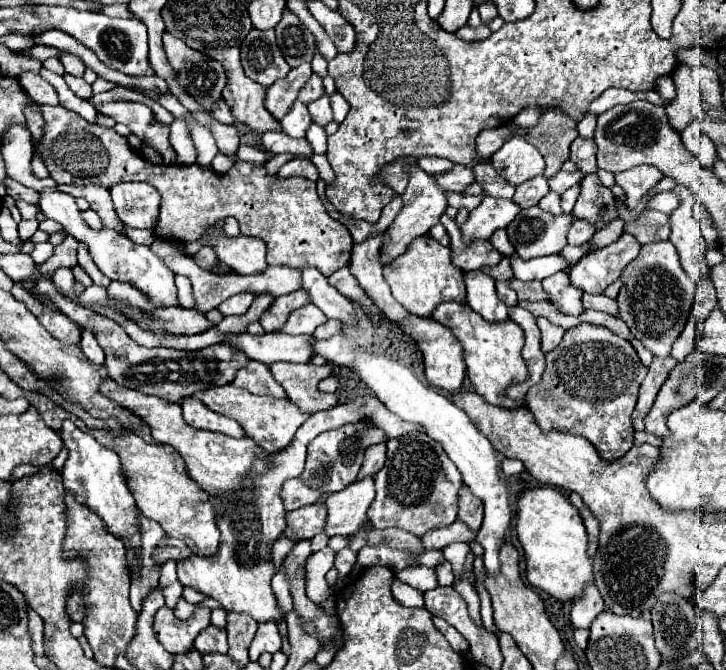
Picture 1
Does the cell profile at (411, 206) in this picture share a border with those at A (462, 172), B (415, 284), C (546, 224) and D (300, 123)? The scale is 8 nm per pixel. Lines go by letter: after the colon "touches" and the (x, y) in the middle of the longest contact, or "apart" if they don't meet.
A: touches (439, 184)
B: touches (407, 248)
C: apart
D: apart

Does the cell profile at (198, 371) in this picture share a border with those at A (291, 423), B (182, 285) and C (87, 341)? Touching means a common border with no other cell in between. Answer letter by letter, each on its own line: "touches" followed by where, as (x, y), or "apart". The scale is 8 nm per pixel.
A: touches (211, 388)
B: apart
C: touches (97, 342)

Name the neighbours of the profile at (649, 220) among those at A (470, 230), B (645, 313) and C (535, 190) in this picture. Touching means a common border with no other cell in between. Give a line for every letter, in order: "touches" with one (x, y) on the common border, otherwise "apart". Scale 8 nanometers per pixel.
A: apart
B: touches (654, 242)
C: apart

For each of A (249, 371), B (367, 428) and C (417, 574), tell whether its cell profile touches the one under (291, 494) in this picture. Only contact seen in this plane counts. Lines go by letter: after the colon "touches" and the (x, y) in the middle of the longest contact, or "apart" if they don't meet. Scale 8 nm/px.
A: apart
B: touches (312, 486)
C: apart

